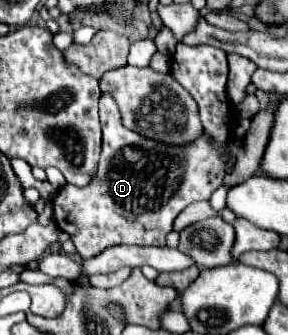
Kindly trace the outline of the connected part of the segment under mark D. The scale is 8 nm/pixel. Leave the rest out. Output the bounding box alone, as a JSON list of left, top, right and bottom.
[53,42,233,258]

